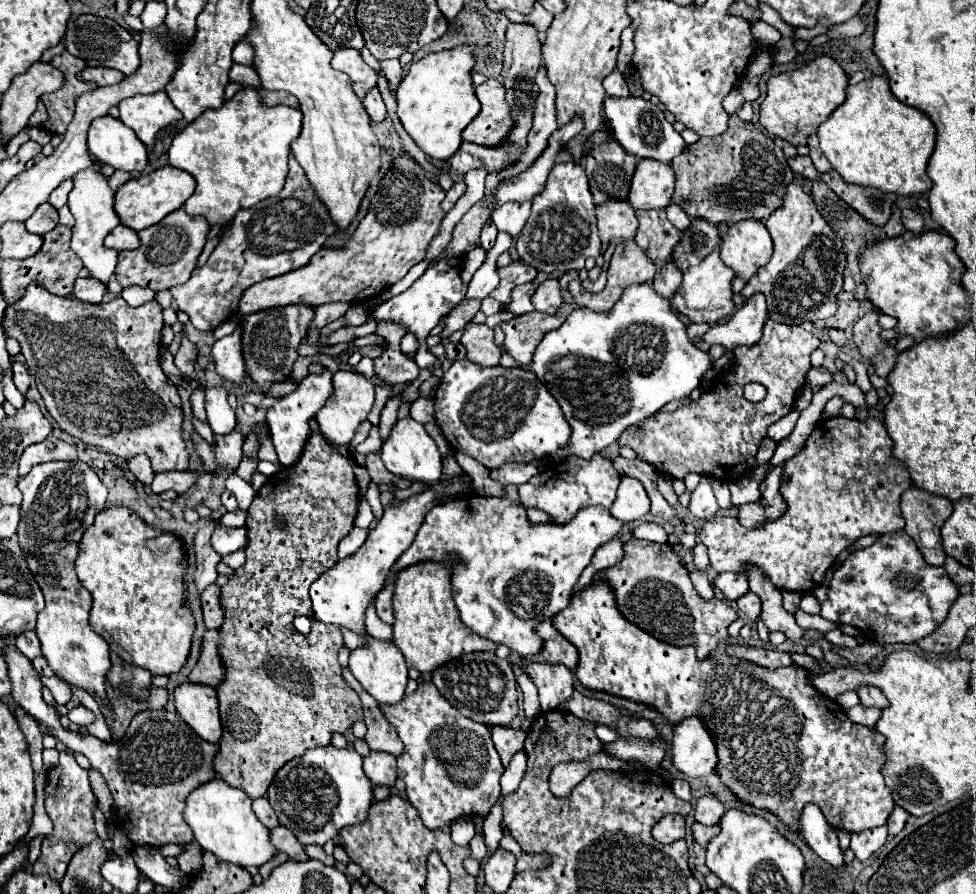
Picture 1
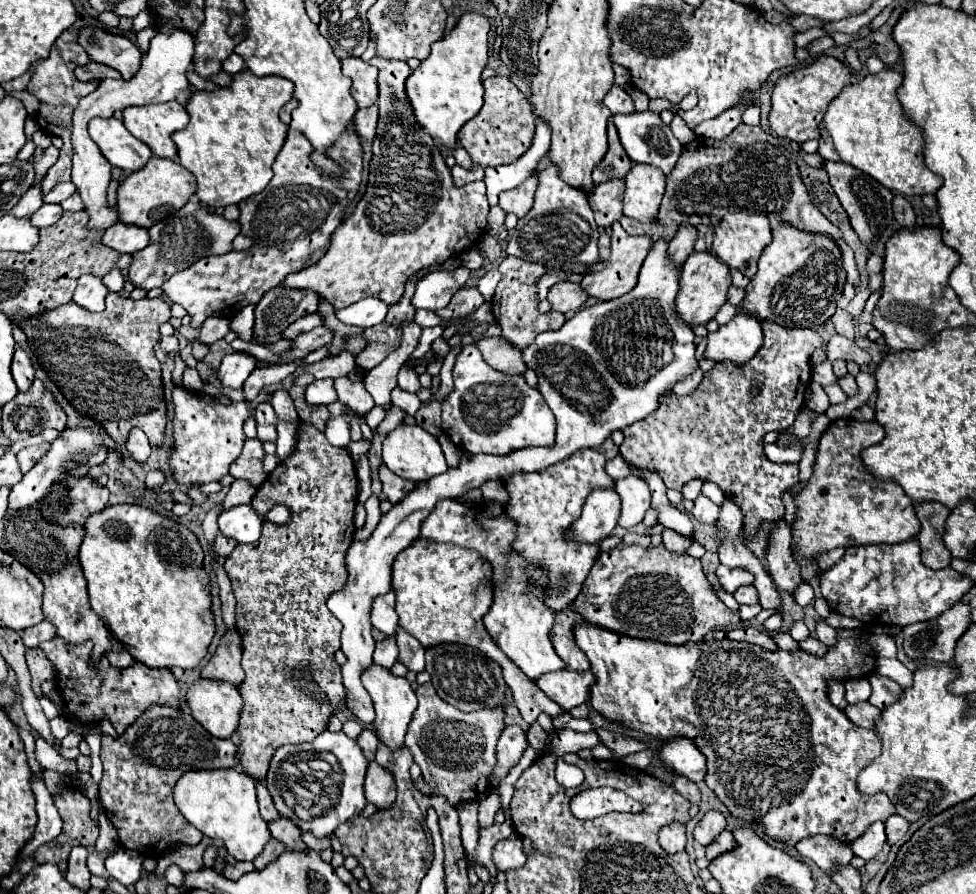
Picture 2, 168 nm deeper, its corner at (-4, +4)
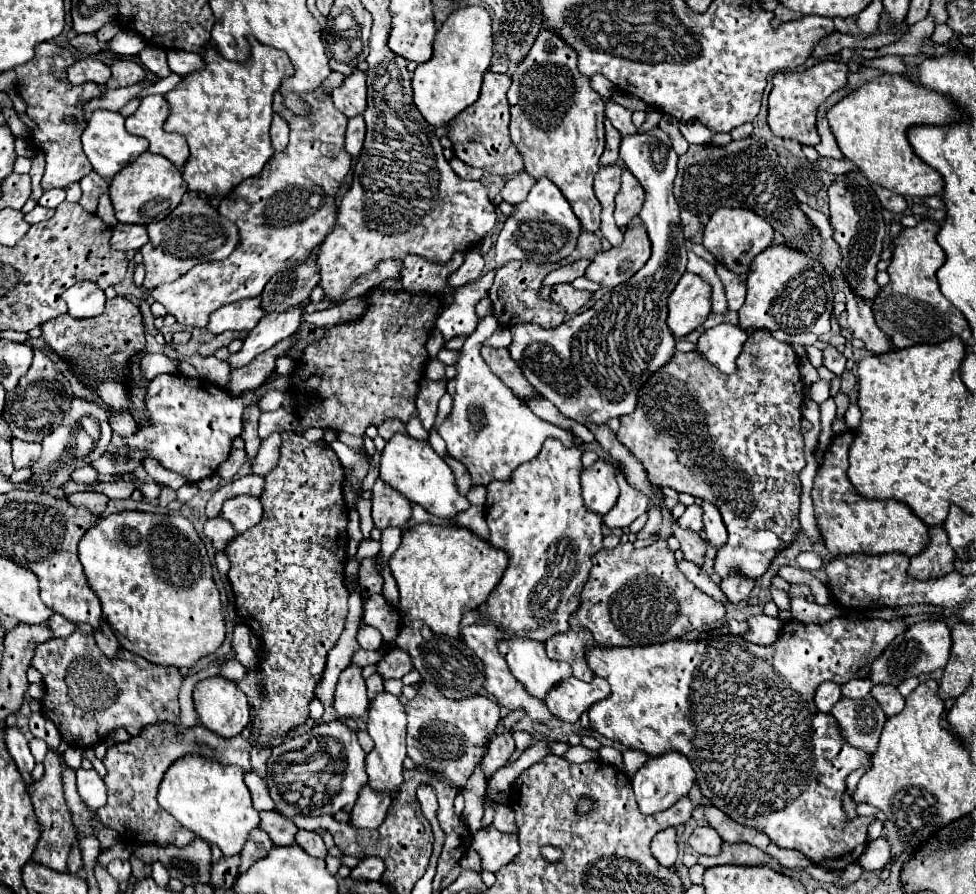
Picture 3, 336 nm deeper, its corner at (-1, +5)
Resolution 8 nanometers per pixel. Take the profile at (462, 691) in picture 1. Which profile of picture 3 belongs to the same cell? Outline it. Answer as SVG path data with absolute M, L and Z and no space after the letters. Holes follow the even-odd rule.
M413 621L413 623L403 623L401 633L397 637L397 647L401 647L405 653L409 653L413 667L421 673L423 681L429 681L437 685L437 689L451 699L465 699L471 695L481 693L483 689L483 663L481 659L465 645L461 639L451 639L445 635L433 633L425 623Z

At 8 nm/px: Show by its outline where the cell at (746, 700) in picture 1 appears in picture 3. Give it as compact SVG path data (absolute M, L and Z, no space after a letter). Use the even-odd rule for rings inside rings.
M833 617L825 623L801 623L795 619L787 619L777 641L771 645L755 645L751 641L745 641L739 635L723 635L723 637L709 637L705 641L673 641L673 643L661 643L661 645L649 645L649 647L613 647L613 649L605 649L605 647L593 647L587 653L587 663L589 667L595 671L597 677L603 677L609 685L611 685L611 695L599 703L595 703L589 709L589 719L593 723L593 729L611 739L617 741L629 749L637 749L637 751L645 751L649 757L657 757L669 751L677 751L681 755L687 755L689 763L693 765L695 773L697 773L697 783L701 793L717 807L721 809L725 815L729 815L733 821L741 823L741 825L749 825L757 831L763 831L777 847L781 849L795 849L799 853L803 853L805 859L809 859L811 863L819 865L821 869L827 871L843 871L847 865L855 863L863 851L867 849L867 825L873 821L873 817L857 817L847 821L845 813L843 813L843 805L841 805L841 795L845 793L845 779L851 771L863 767L863 765L871 765L871 755L867 755L863 749L857 749L853 745L849 745L839 731L839 723L833 715L821 713L813 701L817 687L823 681L835 681L835 683L847 683L855 678L869 677L869 669L871 663L875 661L875 657L879 657L885 647L903 631L907 629L905 619L897 617L891 621L883 621L883 619L853 619L853 617Z

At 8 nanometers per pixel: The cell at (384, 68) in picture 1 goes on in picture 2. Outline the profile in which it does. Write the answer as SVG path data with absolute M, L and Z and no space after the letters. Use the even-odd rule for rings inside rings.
M374 56L370 60L372 66L380 70L378 74L378 106L380 120L374 138L374 156L370 162L370 178L368 188L362 200L356 204L356 210L350 218L342 222L340 228L332 234L328 252L312 266L286 276L282 286L296 290L312 290L326 302L330 302L336 310L346 308L362 298L378 296L386 304L396 304L404 294L404 282L420 268L430 266L434 262L446 260L448 256L456 256L470 246L470 240L484 234L486 218L488 218L488 200L486 200L486 184L474 182L462 188L456 188L450 176L450 168L446 166L440 150L434 140L420 130L412 108L406 98L404 82L410 76L410 66L402 60L386 60Z

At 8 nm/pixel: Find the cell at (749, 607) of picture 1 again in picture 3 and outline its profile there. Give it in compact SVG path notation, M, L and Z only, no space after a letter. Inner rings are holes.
M729 575L729 579L723 579L719 587L729 597L729 601L741 603L741 601L745 601L749 597L755 583L751 579L741 579L739 575Z

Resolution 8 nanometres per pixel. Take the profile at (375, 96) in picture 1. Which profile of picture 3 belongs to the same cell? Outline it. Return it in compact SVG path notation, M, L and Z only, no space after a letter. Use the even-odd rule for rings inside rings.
M363 117L349 119L347 135L345 135L345 151L351 157L359 157L359 151L363 147L363 137L365 137L365 121L363 121Z

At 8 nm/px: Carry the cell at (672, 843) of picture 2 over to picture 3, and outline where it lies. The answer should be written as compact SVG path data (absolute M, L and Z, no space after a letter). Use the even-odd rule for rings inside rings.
M665 829L651 841L651 853L663 867L673 867L677 859L677 839L675 829Z

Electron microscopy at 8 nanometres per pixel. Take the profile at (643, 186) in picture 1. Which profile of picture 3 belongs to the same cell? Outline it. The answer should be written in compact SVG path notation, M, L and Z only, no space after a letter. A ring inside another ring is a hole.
M623 171L621 189L615 197L615 221L617 227L627 227L633 217L639 215L641 205L645 201L645 191L631 171Z

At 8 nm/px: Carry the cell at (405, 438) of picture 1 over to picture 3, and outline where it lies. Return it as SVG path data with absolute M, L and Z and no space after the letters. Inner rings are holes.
M393 435L381 455L379 465L379 477L385 485L393 487L401 495L405 495L411 503L417 503L425 507L425 511L441 517L441 519L455 519L457 513L465 511L469 507L469 501L459 495L455 477L449 469L449 465L431 449L427 441L417 441L409 435Z

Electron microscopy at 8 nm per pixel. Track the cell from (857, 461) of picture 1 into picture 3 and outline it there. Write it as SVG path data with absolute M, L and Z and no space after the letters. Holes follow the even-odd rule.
M853 431L833 437L831 449L825 453L825 463L817 469L815 485L811 491L815 517L823 535L823 543L831 555L863 553L863 555L887 555L905 553L909 557L919 555L929 545L929 527L899 501L867 501L859 497L849 483L847 471L847 449L853 441Z

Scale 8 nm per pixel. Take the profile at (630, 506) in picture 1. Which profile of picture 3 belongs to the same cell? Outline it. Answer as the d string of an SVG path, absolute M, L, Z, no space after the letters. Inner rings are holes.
M617 475L617 483L619 483L619 489L621 489L619 499L617 499L615 507L611 507L603 515L603 523L611 529L629 527L639 515L643 515L649 509L649 499L645 499L645 495L641 495L641 491L637 491L625 479L625 475Z

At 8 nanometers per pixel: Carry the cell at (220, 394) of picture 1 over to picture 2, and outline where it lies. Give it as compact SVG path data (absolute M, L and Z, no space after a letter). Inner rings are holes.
M228 354L218 368L218 380L228 390L242 392L244 380L256 368L256 358L250 354Z

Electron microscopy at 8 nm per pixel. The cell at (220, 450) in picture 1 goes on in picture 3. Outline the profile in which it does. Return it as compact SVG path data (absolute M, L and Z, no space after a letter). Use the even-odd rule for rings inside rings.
M157 375L157 379L153 379L153 383L147 387L147 393L145 393L145 409L147 409L145 421L147 423L141 423L139 429L133 435L129 435L129 437L121 437L117 433L113 433L107 451L99 459L95 459L91 463L91 467L97 473L123 475L123 473L133 473L139 467L139 463L143 463L143 457L153 457L165 469L183 475L187 481L191 481L191 483L201 481L201 479L213 475L217 471L217 467L229 457L231 441L237 435L241 435L241 429L243 429L241 427L241 413L243 413L243 409L247 405L251 405L253 401L257 401L265 391L271 391L271 389L277 389L277 391L285 393L289 389L289 377L287 375L279 375L273 383L269 383L265 387L259 387L257 391L249 391L243 397L231 397L221 387L217 387L215 383L211 383L207 379L201 379L201 377Z

